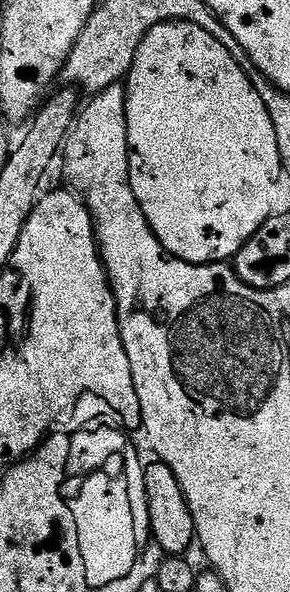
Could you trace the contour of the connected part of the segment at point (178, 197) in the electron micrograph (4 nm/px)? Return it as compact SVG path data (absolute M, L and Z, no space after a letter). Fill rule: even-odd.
M180 18L177 20L166 20L163 24L153 26L147 32L147 37L141 42L141 46L137 50L135 55L135 61L131 67L131 71L127 73L125 77L125 87L127 90L127 119L125 121L125 131L127 133L127 147L129 149L129 181L131 184L131 193L135 196L135 203L142 212L149 228L155 233L157 239L163 244L165 252L169 252L172 256L176 256L177 259L184 260L191 264L218 264L220 262L230 261L234 256L238 254L245 246L245 242L249 242L249 238L253 238L253 234L257 234L257 230L267 219L267 196L257 192L257 194L251 194L253 192L253 174L255 178L257 176L265 176L267 174L267 138L269 136L269 124L267 124L268 118L263 118L265 114L273 114L269 104L263 101L263 96L257 89L251 85L249 77L243 73L241 65L235 61L235 56L210 32L207 28L202 28L199 24L190 24L186 18ZM235 114L253 114L253 116L261 116L259 124L257 126L251 126L251 128L263 128L259 132L251 132L251 142L247 142L247 134L245 134L245 142L243 142L243 136L241 136L241 142L239 144L245 144L245 150L249 150L249 154L241 154L241 146L239 146L239 158L237 158L237 172L235 172Z

